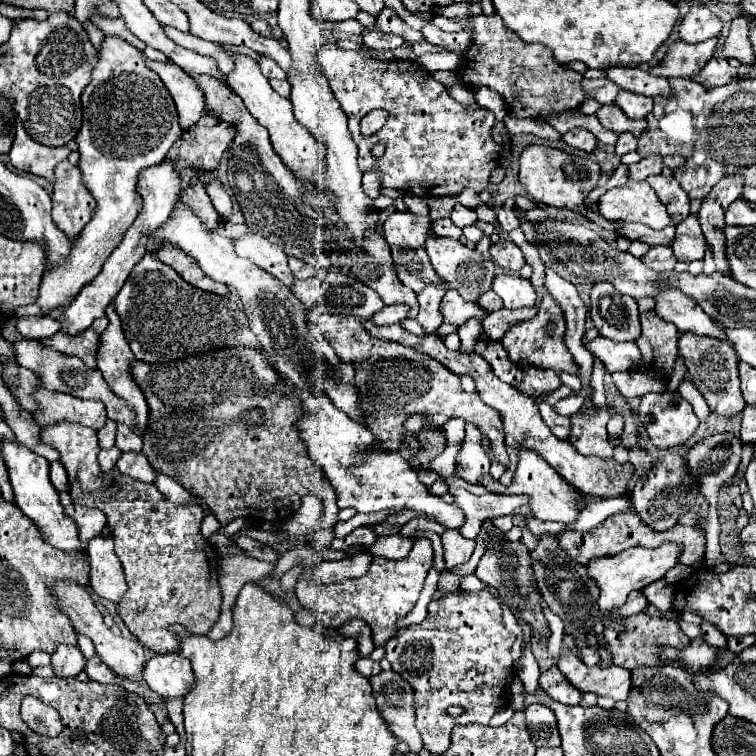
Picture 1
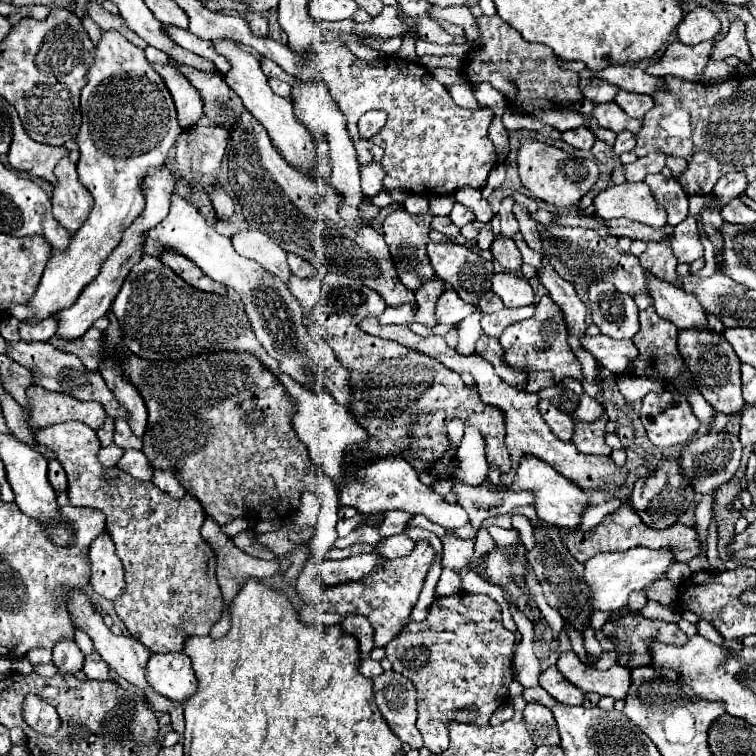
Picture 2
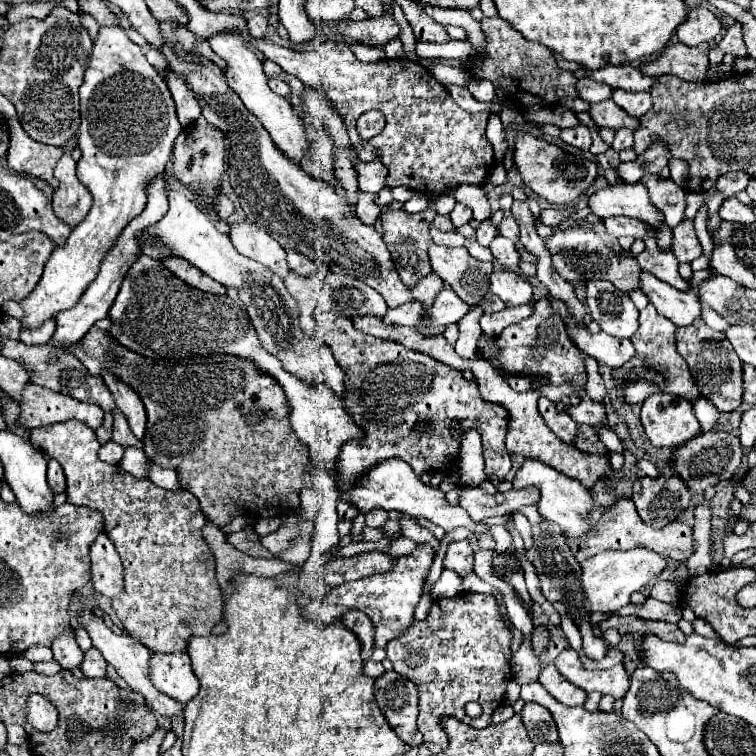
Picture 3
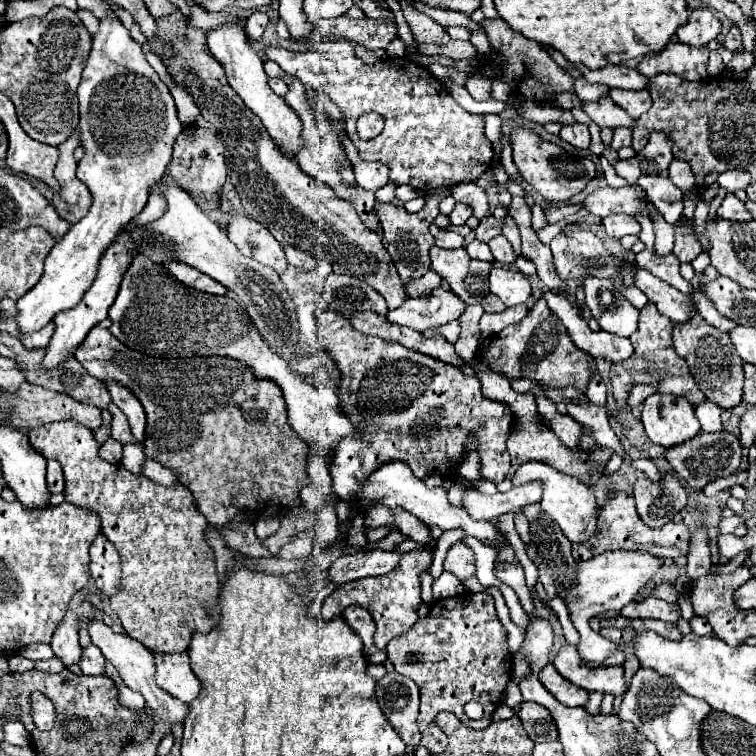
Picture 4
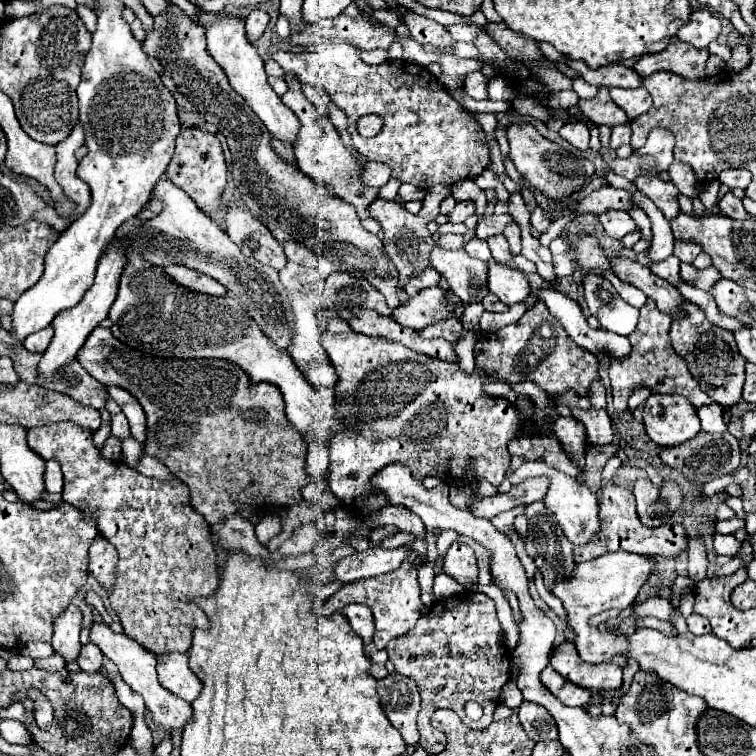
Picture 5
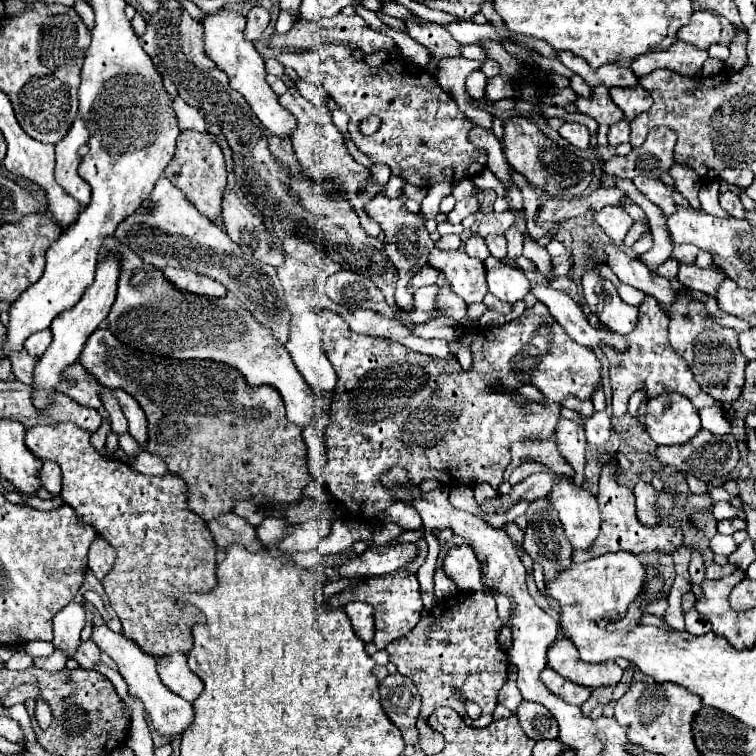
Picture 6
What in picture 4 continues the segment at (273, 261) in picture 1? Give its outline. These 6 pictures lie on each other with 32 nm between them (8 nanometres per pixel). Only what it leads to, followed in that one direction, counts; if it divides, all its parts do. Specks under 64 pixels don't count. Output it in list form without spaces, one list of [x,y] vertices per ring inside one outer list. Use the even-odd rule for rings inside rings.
[[[232,210],[226,232],[244,256],[250,256],[260,264],[274,268],[278,274],[288,266],[282,246],[274,240],[266,226],[252,220],[250,216]]]

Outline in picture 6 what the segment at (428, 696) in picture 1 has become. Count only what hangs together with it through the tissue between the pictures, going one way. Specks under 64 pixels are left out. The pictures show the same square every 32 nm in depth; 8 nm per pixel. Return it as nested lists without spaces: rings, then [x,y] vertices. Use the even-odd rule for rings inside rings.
[[[472,592],[468,596],[456,594],[452,598],[438,600],[434,608],[422,616],[406,636],[388,644],[386,650],[390,654],[390,662],[400,674],[408,676],[416,684],[422,696],[422,712],[418,716],[418,744],[426,754],[436,754],[444,748],[444,738],[428,728],[428,716],[440,706],[454,708],[468,722],[468,726],[474,728],[482,728],[492,722],[492,712],[498,704],[496,696],[506,682],[508,668],[508,656],[498,646],[500,628],[502,622],[496,612],[496,602],[488,592]],[[452,688],[460,688],[466,700],[460,702],[452,694]],[[466,702],[474,702],[482,708],[478,720],[472,720],[466,714]]]

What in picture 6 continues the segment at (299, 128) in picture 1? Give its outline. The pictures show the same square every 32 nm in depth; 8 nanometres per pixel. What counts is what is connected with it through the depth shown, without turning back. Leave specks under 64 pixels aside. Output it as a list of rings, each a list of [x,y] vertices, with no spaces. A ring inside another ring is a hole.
[[[220,8],[212,14],[208,14],[204,20],[204,50],[206,50],[206,56],[222,70],[226,72],[226,76],[230,78],[230,86],[234,90],[238,90],[246,102],[250,104],[252,112],[258,116],[258,120],[272,132],[272,134],[284,134],[284,136],[290,136],[294,126],[296,126],[296,120],[294,116],[284,110],[278,100],[276,100],[276,94],[272,92],[272,88],[266,84],[266,70],[264,70],[264,60],[260,58],[260,54],[256,52],[254,44],[248,42],[244,38],[244,26],[246,26],[246,16],[240,14],[238,10],[234,8]]]

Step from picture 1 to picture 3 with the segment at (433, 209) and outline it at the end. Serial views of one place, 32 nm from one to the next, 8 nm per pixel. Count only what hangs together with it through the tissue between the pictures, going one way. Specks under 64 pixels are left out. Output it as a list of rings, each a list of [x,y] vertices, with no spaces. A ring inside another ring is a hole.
[[[444,194],[440,198],[436,198],[436,212],[438,214],[450,214],[454,208],[454,196],[452,194]]]

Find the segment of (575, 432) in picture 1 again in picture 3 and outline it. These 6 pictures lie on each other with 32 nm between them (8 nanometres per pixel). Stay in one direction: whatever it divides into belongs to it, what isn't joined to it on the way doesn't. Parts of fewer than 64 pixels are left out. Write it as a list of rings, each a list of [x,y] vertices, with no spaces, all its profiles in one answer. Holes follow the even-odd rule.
[[[580,424],[580,432],[576,436],[576,448],[582,450],[582,452],[588,452],[588,454],[604,454],[604,452],[608,452],[606,446],[598,440],[596,430],[592,426],[586,426],[586,424]]]

